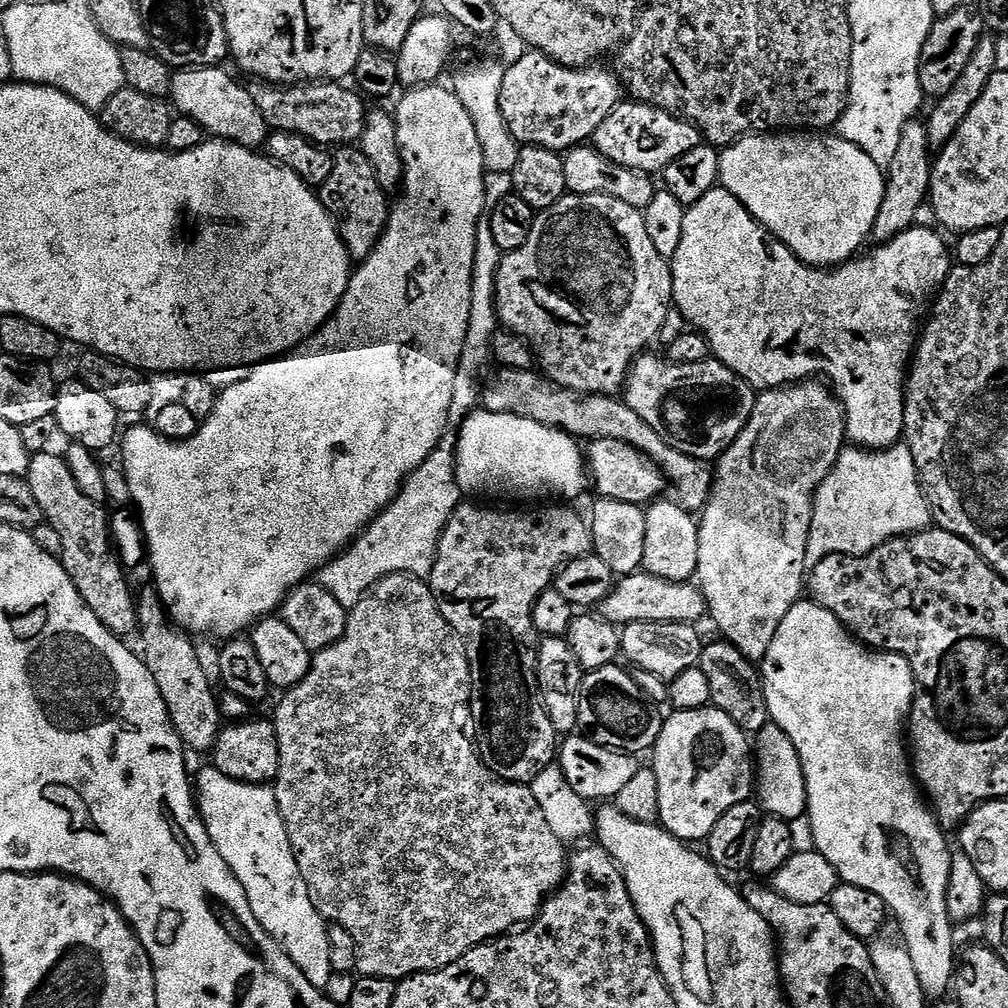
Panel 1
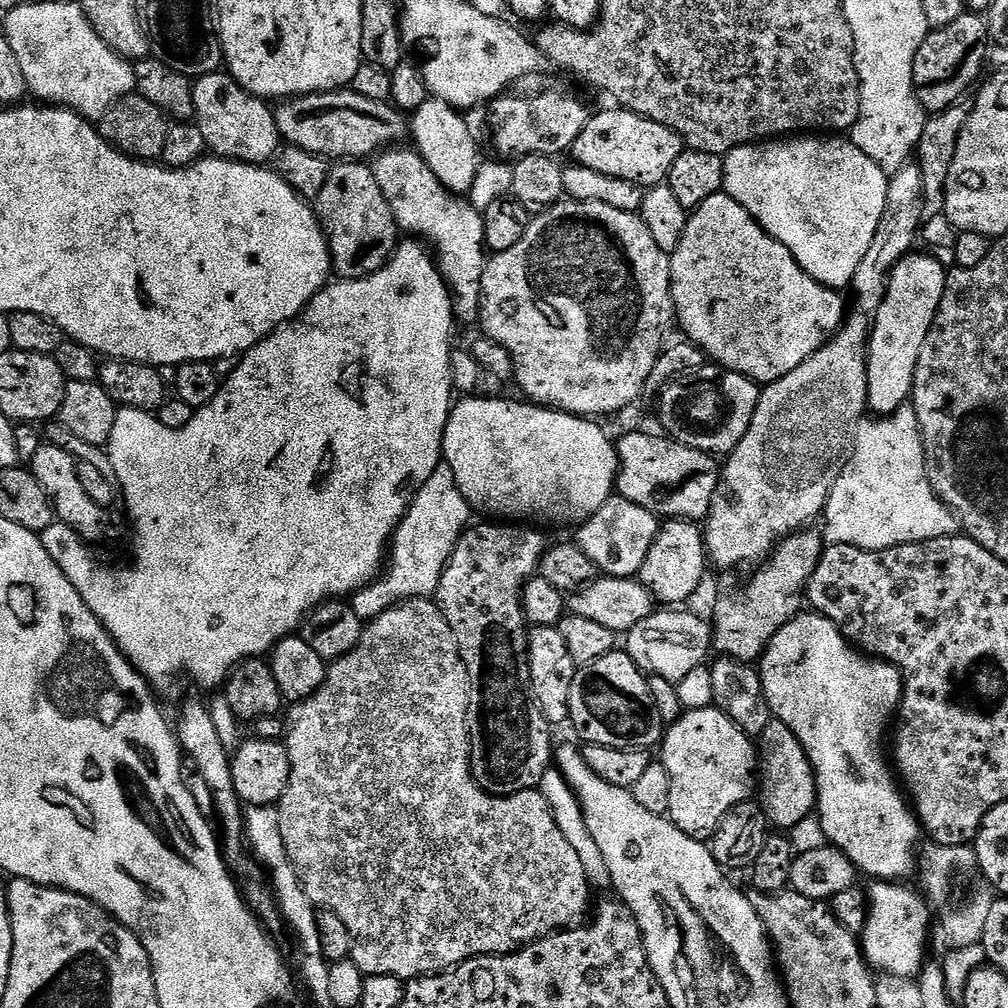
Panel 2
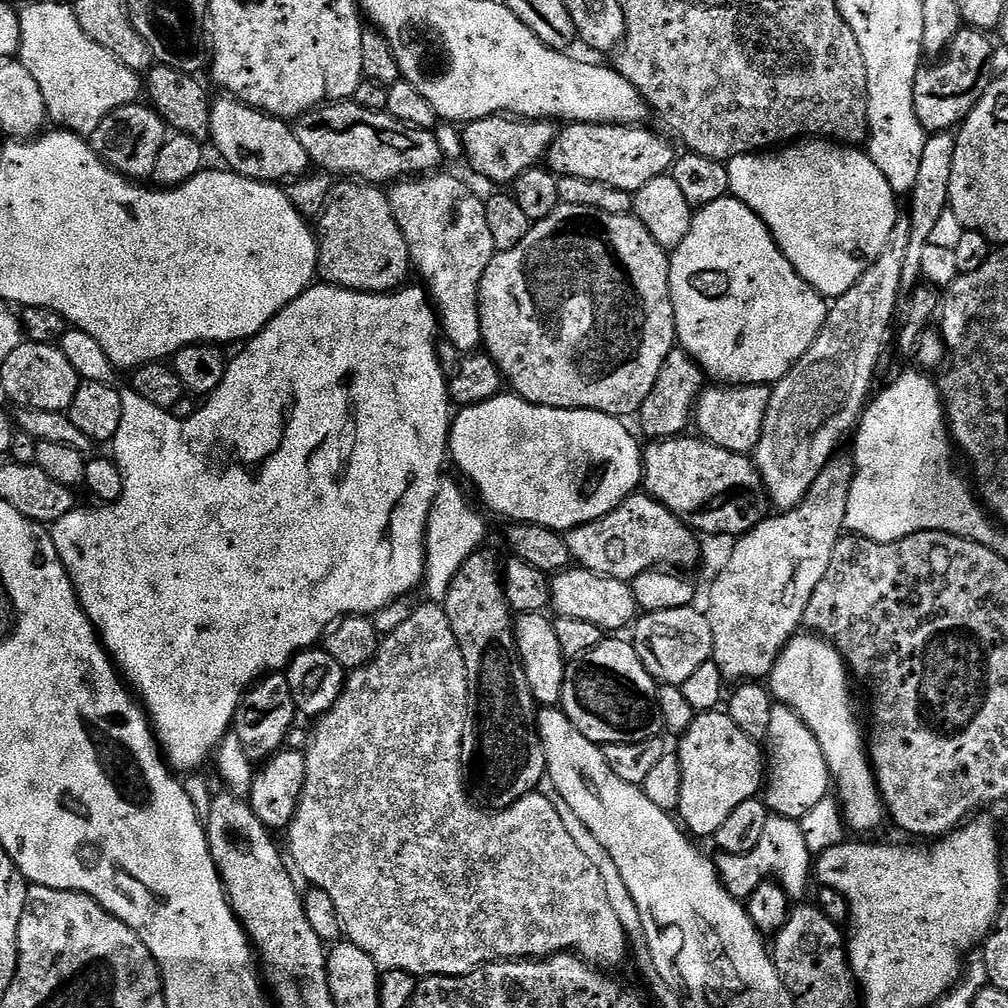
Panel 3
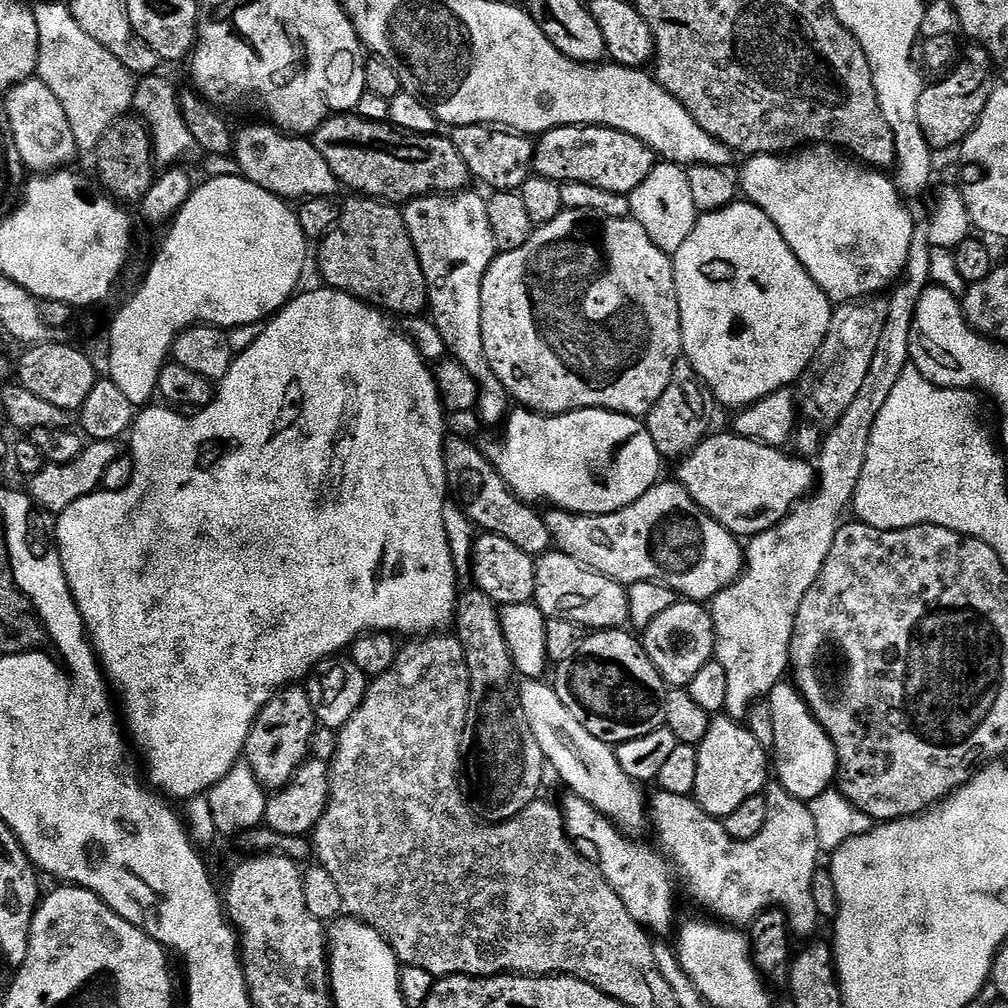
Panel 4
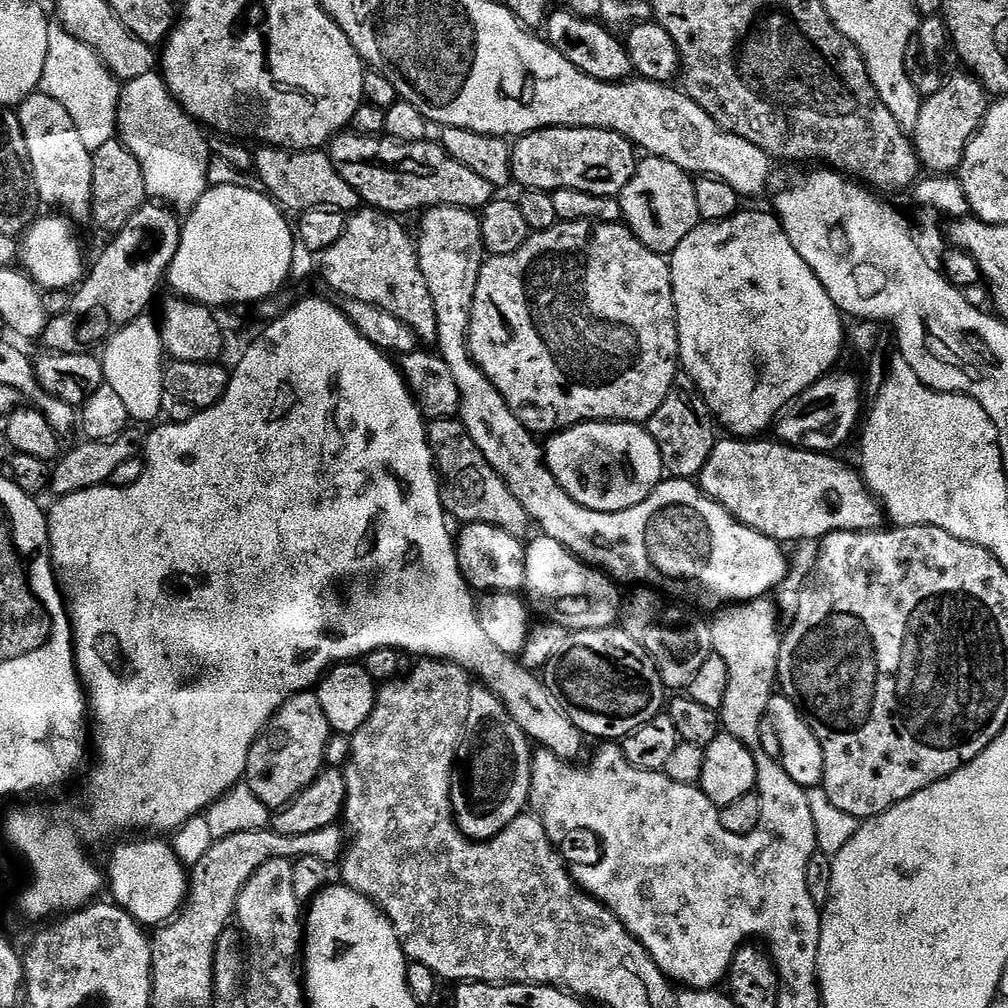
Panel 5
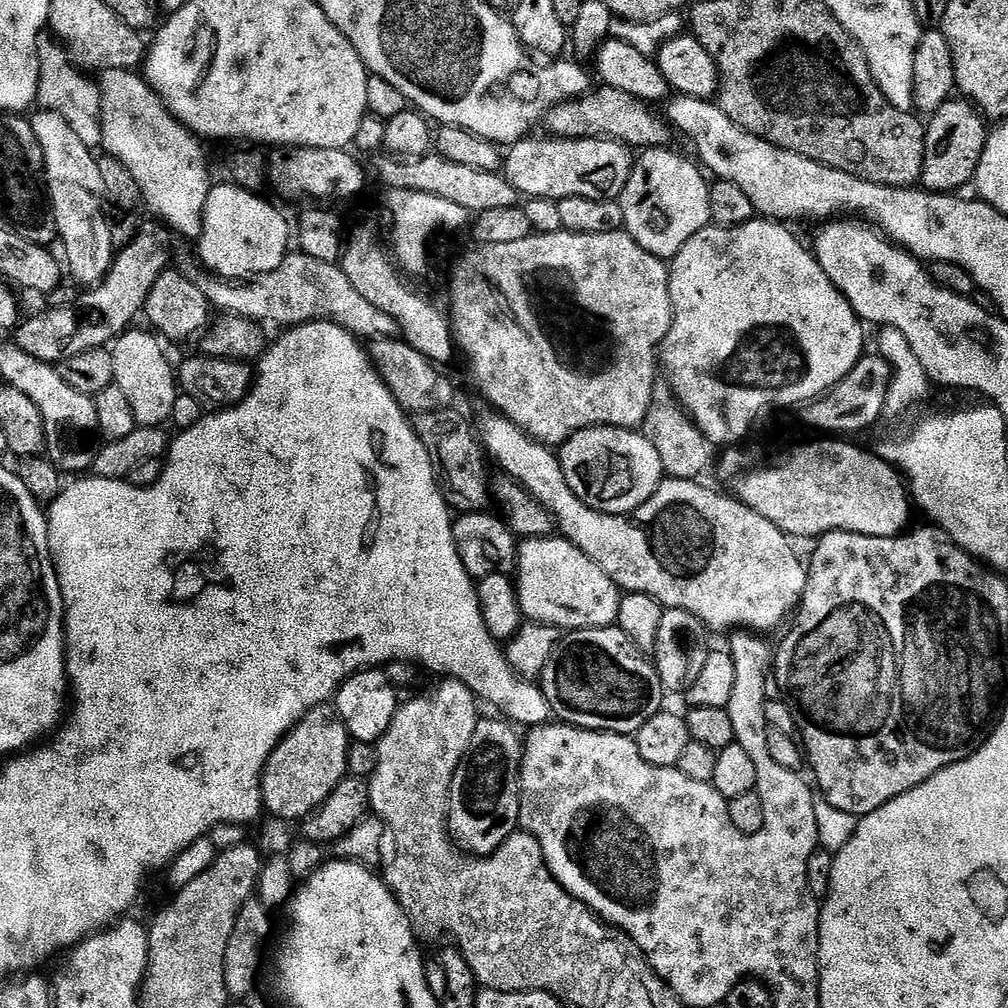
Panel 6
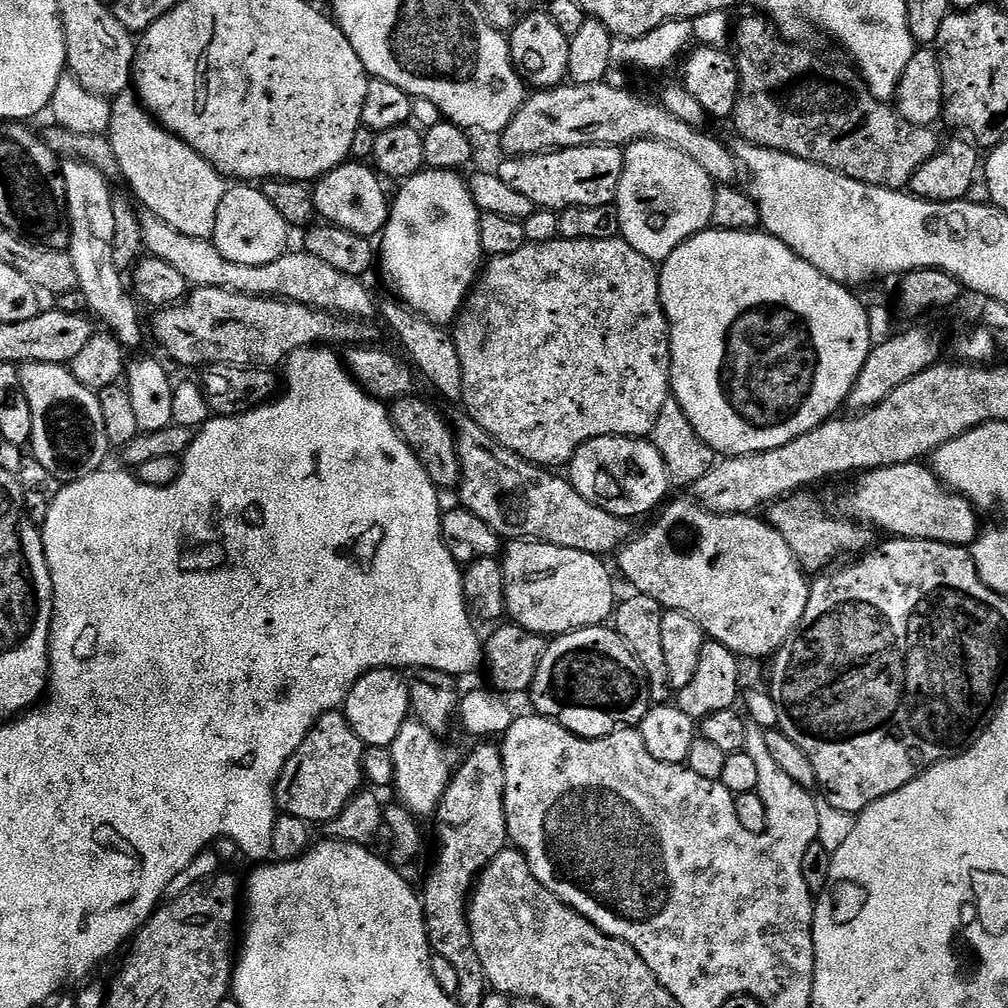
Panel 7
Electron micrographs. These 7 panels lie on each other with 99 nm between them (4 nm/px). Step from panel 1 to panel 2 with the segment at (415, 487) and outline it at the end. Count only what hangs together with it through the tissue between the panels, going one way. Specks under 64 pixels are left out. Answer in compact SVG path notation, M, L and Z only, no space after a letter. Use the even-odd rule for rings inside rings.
M442 462L424 483L422 490L416 493L404 521L396 527L396 535L390 544L390 563L386 571L368 587L360 589L351 597L354 614L358 614L360 620L367 622L403 601L435 597L448 559L454 554L460 535L469 527L468 515L470 509L466 498L462 498L458 490L458 482L454 482L454 470L450 470L450 466Z

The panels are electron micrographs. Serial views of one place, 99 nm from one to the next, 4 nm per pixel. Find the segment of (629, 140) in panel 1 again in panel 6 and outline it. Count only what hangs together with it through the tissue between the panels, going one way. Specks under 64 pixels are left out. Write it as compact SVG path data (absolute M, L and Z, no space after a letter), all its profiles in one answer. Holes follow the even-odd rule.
M598 138L543 139L518 140L507 149L503 157L502 175L521 197L550 198L554 201L571 196L611 200L624 191L634 163L634 156L628 145L621 144L618 140Z

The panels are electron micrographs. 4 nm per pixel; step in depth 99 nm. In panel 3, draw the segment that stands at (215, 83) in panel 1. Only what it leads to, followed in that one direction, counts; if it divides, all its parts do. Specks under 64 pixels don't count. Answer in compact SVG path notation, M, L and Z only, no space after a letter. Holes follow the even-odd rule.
M220 94L212 100L208 133L217 154L239 176L265 182L288 182L309 171L310 161L302 142L298 142L295 127L287 119L251 108L234 96Z

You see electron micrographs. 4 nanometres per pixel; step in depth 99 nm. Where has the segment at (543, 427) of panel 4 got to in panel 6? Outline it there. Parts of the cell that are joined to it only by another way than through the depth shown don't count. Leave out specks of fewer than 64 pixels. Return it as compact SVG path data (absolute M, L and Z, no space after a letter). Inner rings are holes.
M595 426L584 428L581 432L574 433L571 438L564 443L559 449L558 459L560 461L560 473L566 478L566 482L570 486L570 490L576 495L586 506L590 506L595 512L605 512L606 514L614 514L615 516L623 516L626 512L633 512L638 506L642 506L648 501L654 493L656 493L656 485L660 483L664 476L664 467L662 462L658 462L656 451L652 449L652 444L645 439L639 431L631 428L597 428Z

